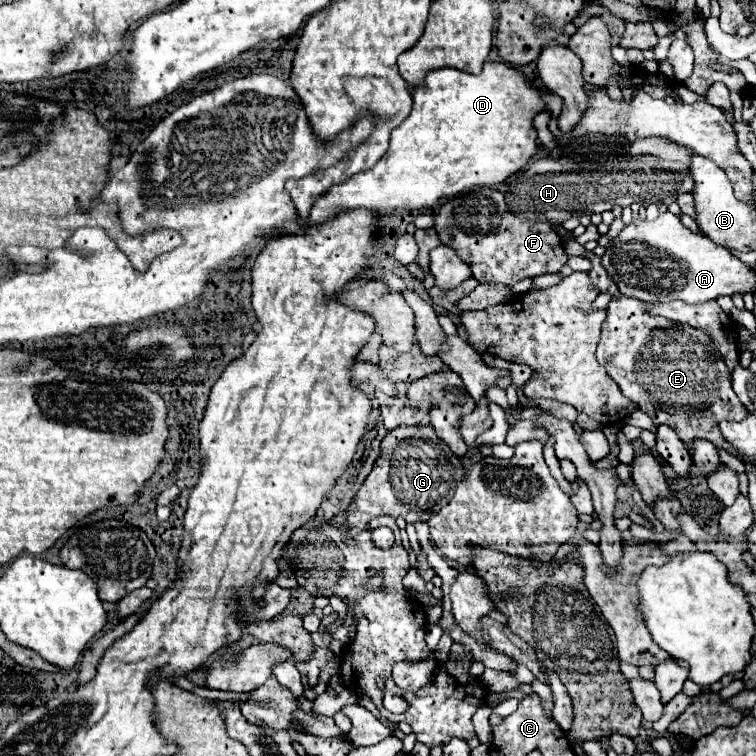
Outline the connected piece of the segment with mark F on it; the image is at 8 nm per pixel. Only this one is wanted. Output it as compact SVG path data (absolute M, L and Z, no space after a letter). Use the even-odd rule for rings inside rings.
M477 188L447 200L435 216L435 230L441 242L455 248L459 258L471 266L477 282L501 282L511 286L523 278L559 272L569 260L555 232L555 222L519 220L509 212L505 196L495 188Z

